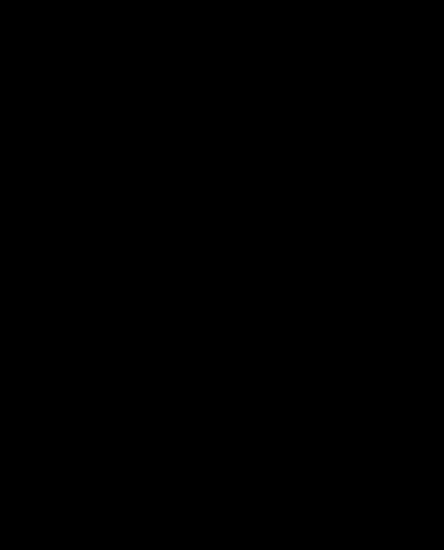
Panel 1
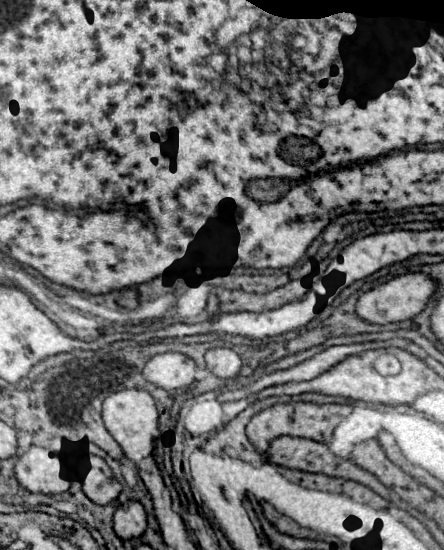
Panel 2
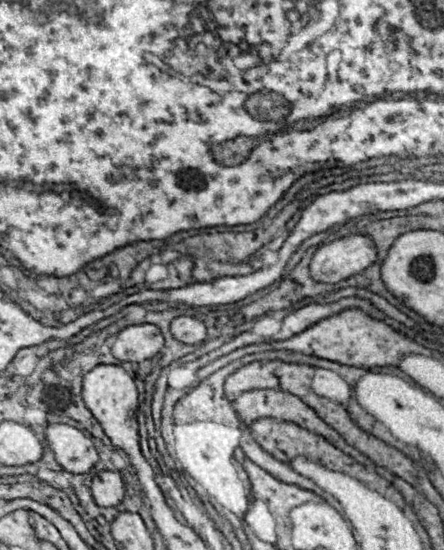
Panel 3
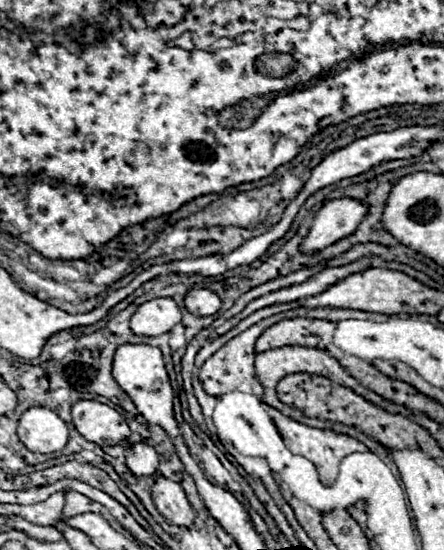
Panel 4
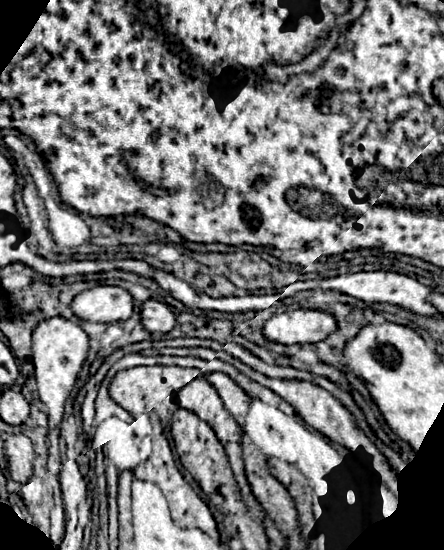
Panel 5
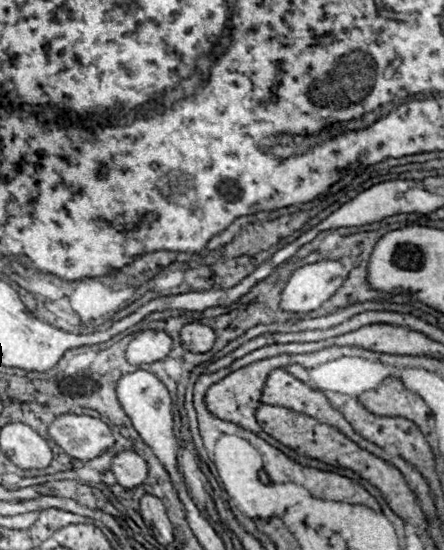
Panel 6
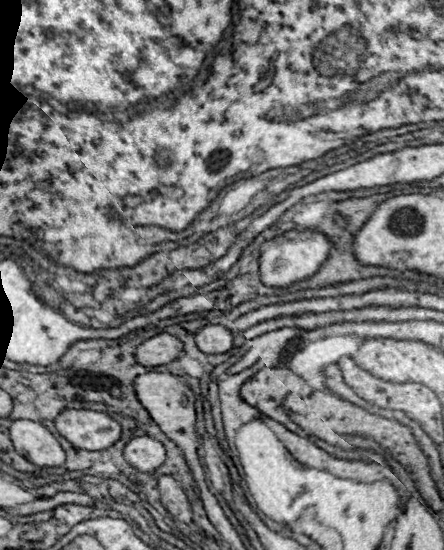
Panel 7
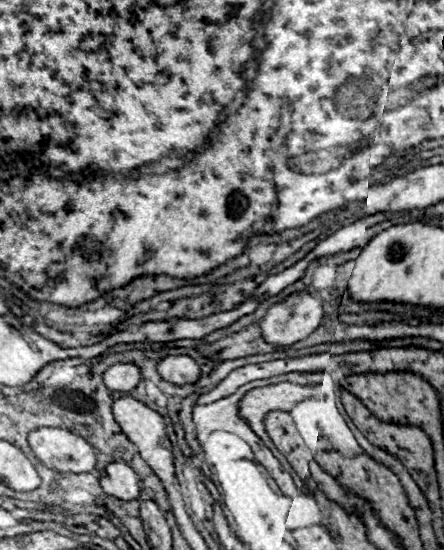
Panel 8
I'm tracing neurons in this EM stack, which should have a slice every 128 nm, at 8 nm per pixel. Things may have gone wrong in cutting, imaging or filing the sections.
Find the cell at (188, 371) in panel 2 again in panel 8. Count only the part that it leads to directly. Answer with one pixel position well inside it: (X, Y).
(123, 377)

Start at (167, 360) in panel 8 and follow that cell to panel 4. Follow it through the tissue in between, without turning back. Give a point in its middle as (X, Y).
(202, 302)

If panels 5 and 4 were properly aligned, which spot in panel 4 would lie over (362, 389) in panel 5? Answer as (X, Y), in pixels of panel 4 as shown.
(408, 256)

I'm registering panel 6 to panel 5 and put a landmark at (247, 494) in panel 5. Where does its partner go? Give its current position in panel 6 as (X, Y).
(370, 441)

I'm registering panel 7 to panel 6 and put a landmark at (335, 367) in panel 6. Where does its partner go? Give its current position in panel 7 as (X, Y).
(341, 334)

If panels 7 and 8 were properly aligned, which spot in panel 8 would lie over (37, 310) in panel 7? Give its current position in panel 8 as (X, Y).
(20, 335)

